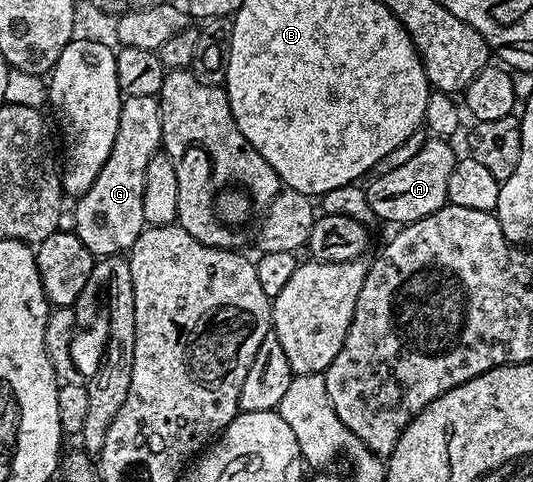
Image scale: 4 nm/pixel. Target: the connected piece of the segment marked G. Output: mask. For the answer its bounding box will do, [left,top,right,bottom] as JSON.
[72,97,161,257]

